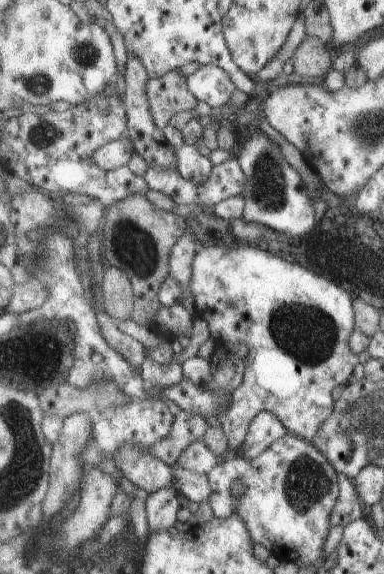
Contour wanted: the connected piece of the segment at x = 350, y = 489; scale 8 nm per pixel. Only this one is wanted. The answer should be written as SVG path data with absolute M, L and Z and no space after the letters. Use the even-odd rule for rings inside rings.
M342 473L340 484L342 493L338 506L334 510L332 522L335 526L344 526L346 528L350 524L366 518L366 500L360 494L354 477Z

